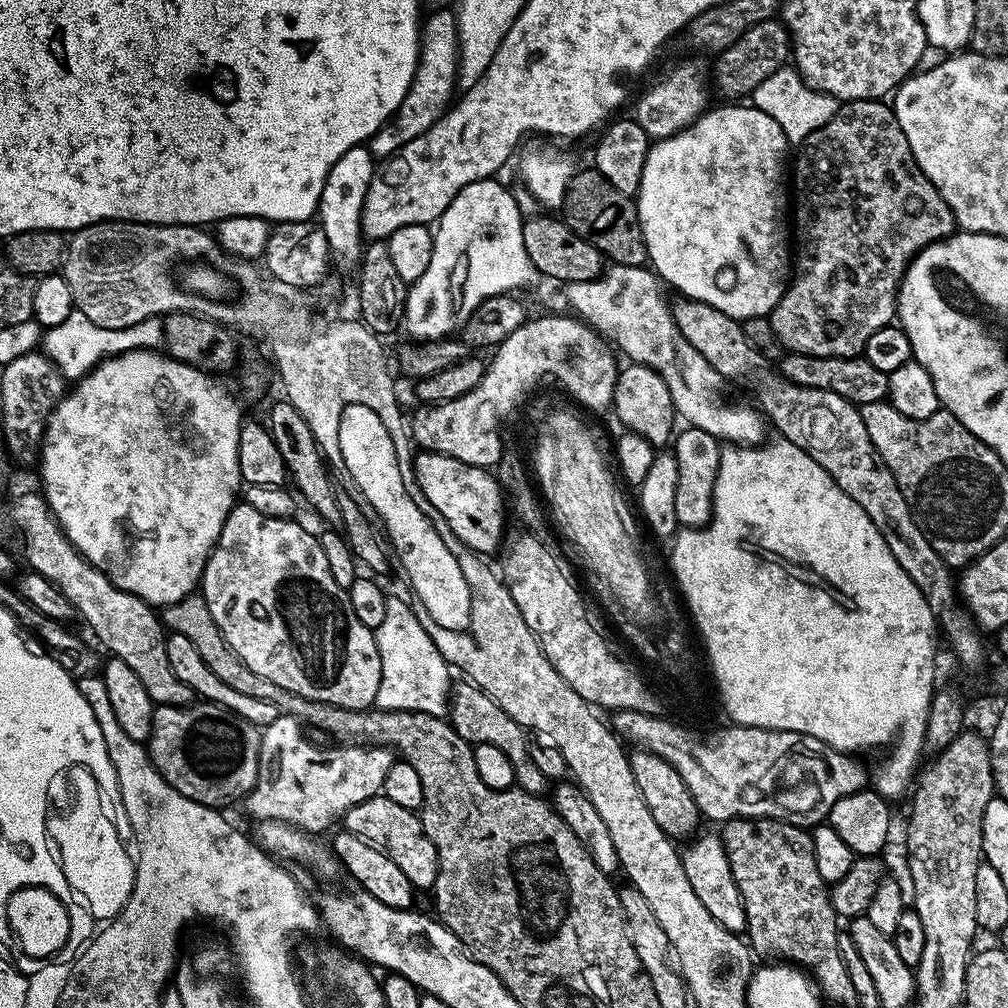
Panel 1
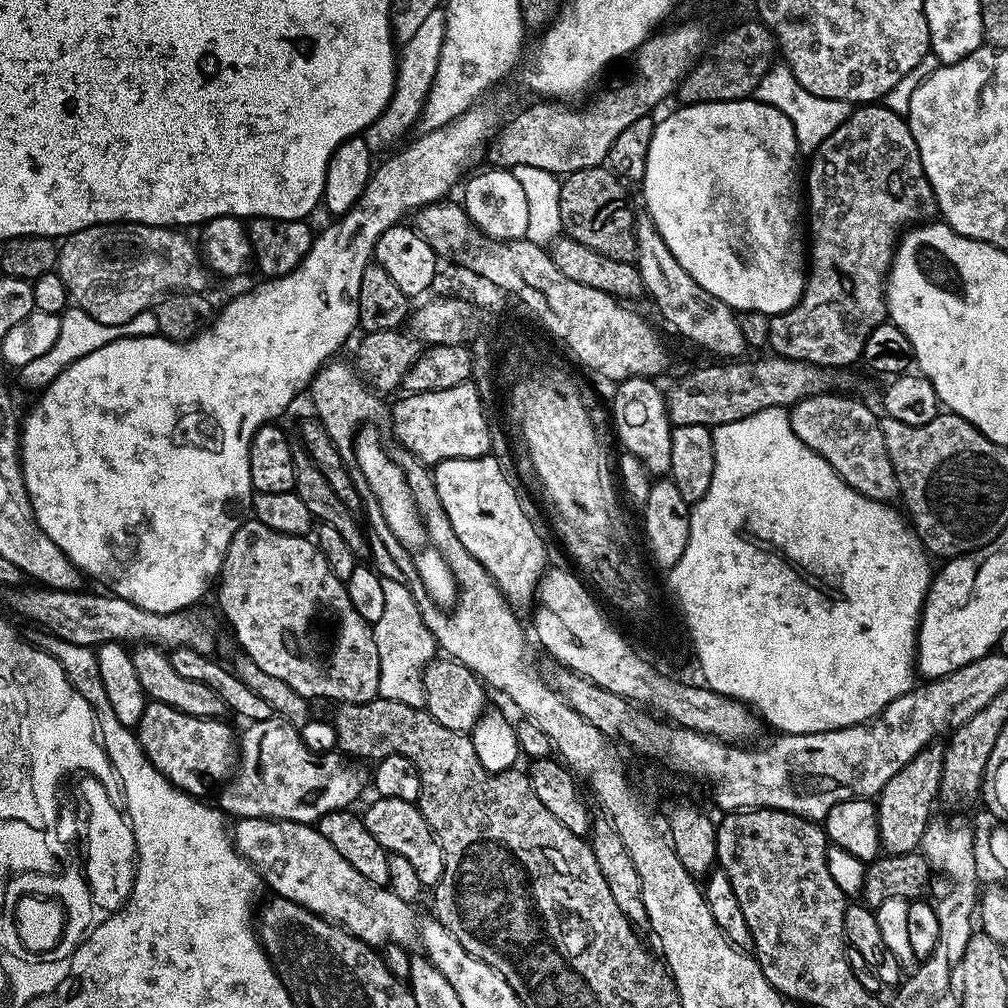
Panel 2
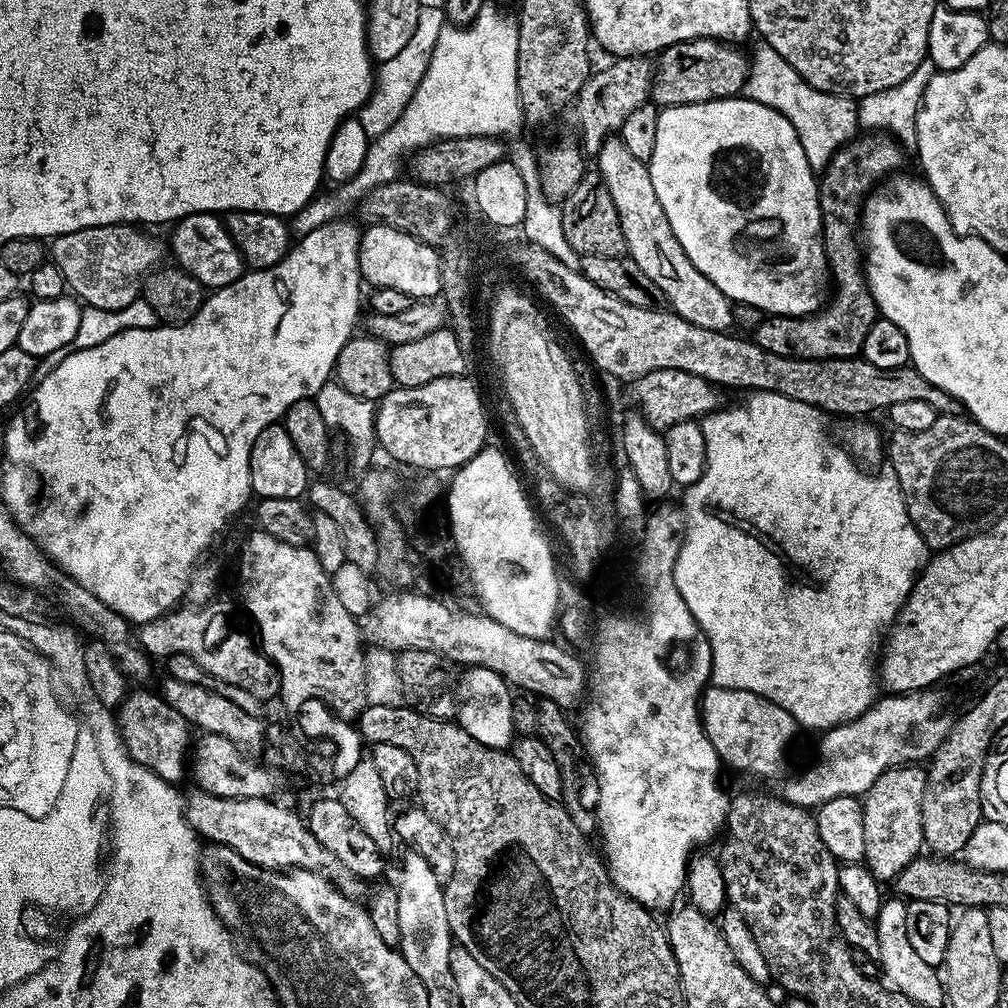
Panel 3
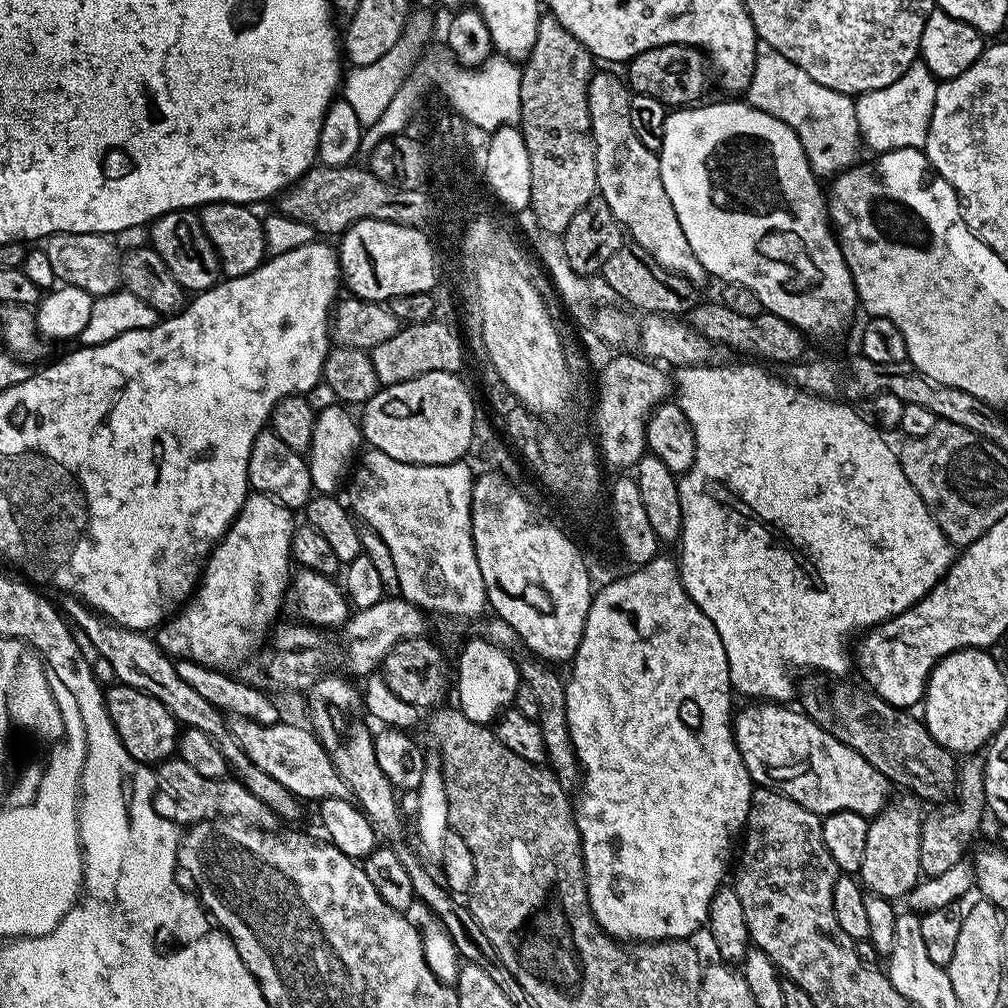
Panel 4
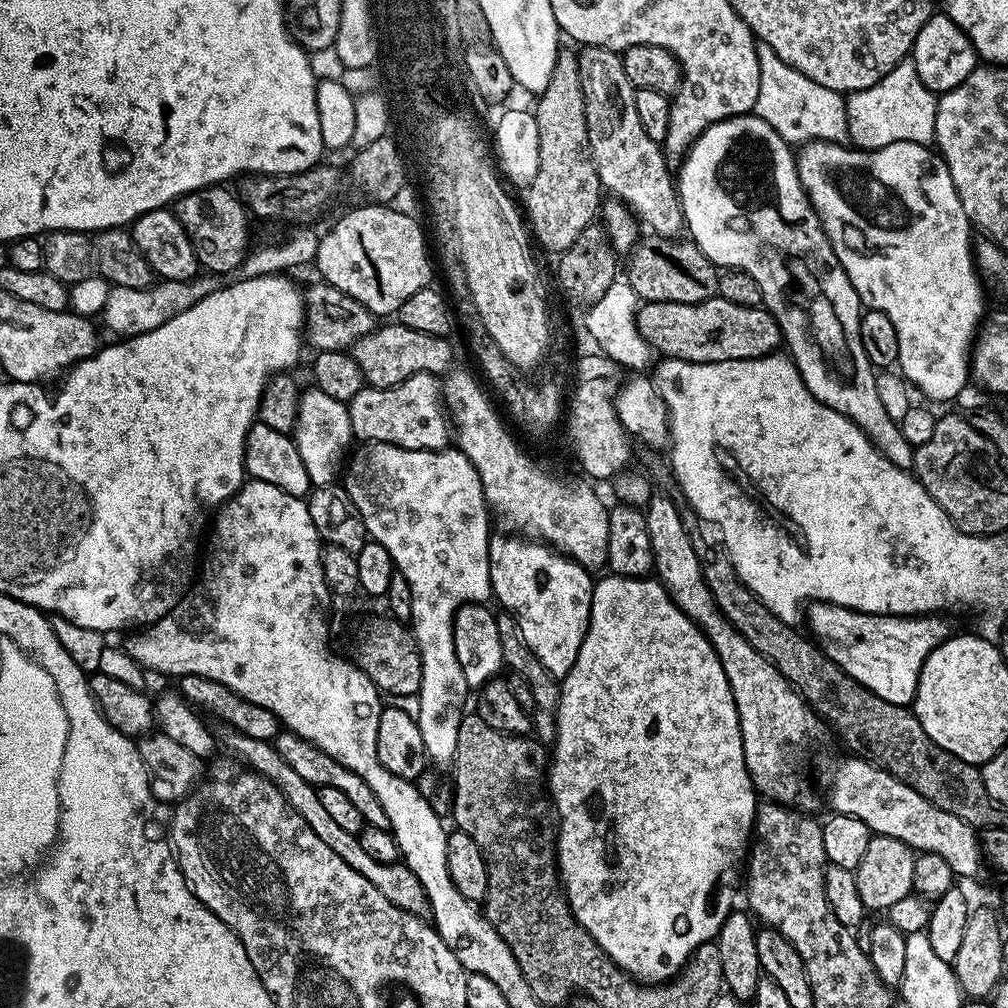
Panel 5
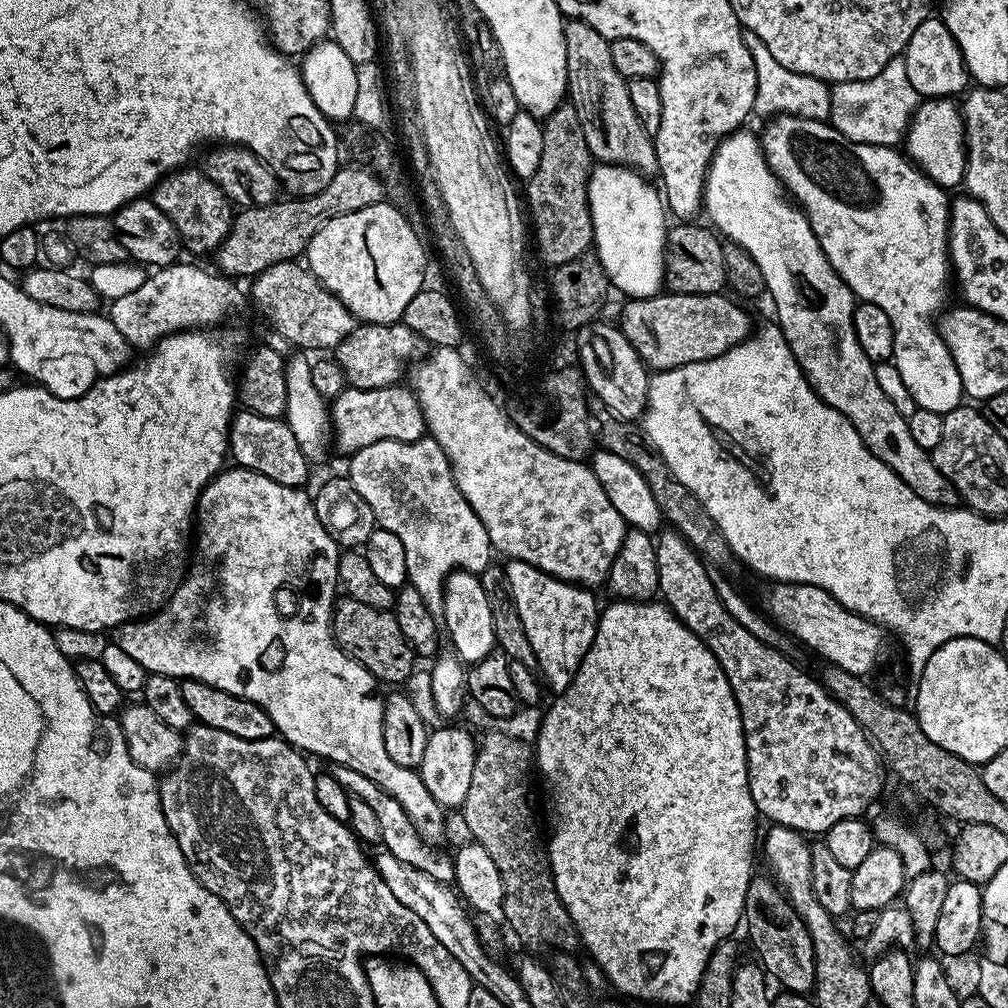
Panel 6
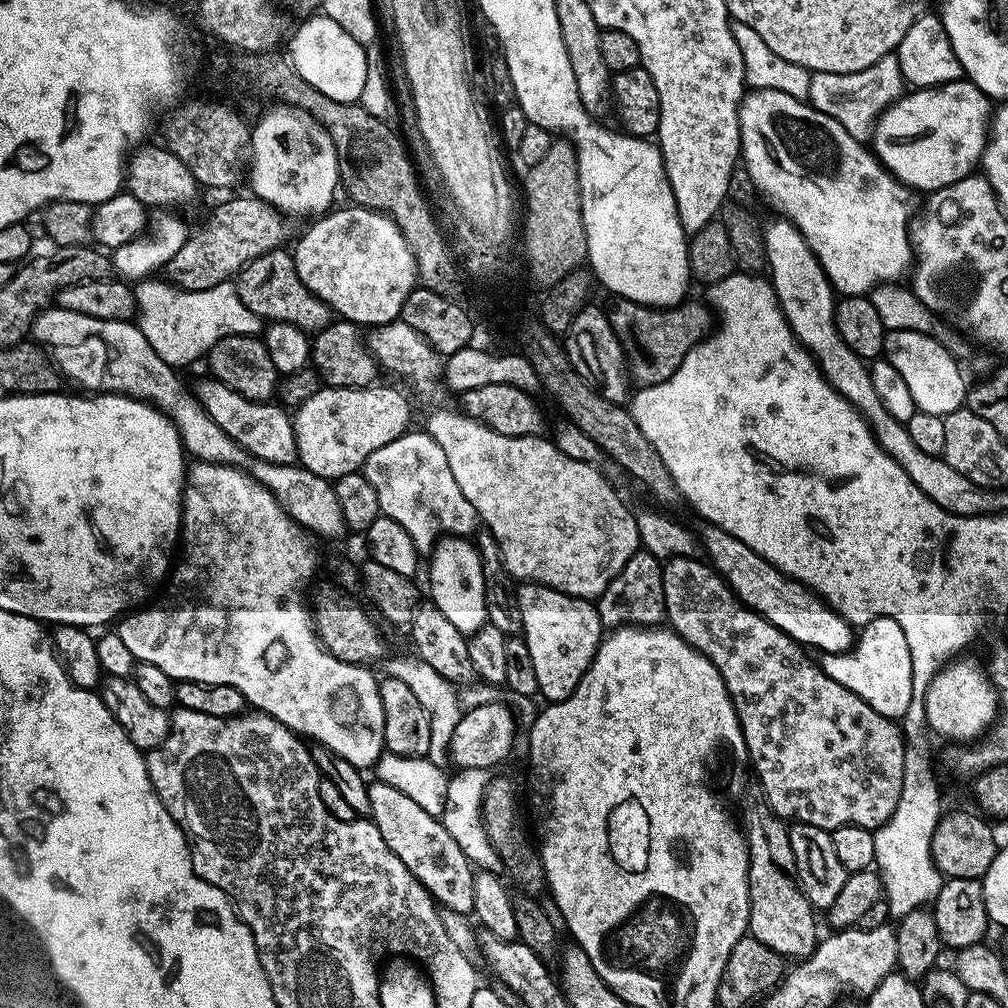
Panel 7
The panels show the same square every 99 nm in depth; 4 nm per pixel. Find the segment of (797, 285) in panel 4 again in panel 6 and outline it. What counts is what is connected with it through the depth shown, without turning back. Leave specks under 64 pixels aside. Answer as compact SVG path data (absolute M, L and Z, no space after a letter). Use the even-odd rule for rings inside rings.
M741 130L727 136L716 147L704 183L703 211L706 216L708 212L712 219L711 227L725 241L742 246L750 254L750 258L758 262L767 295L772 295L772 304L776 307L775 323L780 325L798 366L816 395L851 422L870 454L886 462L886 466L890 466L890 470L894 470L894 474L898 474L898 478L902 478L902 482L906 482L906 486L910 486L914 494L918 494L926 502L939 504L942 508L953 507L958 500L956 487L943 476L938 466L934 466L929 449L914 442L908 418L898 412L885 391L878 386L878 379L875 377L876 364L866 358L866 354L862 354L862 346L858 346L858 334L854 334L854 310L858 303L856 297L852 295L846 282L842 282L834 266L830 266L807 216L785 192L784 185L766 162L761 137L757 133L755 136L752 132Z

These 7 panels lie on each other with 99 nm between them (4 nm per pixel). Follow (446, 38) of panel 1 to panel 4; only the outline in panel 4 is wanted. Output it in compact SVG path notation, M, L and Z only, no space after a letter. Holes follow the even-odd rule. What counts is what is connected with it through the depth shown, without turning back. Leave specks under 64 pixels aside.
M420 8L417 12L410 13L409 16L405 15L403 22L404 29L398 42L394 42L394 46L390 46L390 50L386 50L386 54L382 54L378 62L370 62L370 66L349 67L343 77L342 98L350 102L350 107L354 110L354 115L361 126L373 124L378 122L378 118L382 118L382 113L386 110L386 106L390 106L394 94L398 94L402 82L425 55L424 47L427 46L428 39L432 36L431 14L426 9Z

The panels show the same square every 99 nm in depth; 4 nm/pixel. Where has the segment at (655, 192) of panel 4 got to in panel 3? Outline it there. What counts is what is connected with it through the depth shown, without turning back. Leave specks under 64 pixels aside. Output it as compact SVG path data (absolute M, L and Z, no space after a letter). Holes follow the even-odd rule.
M618 138L605 140L600 151L595 153L594 160L596 160L595 171L599 172L606 182L606 190L610 190L610 198L614 198L614 206L622 222L622 234L626 238L627 255L642 270L644 279L659 295L661 292L668 299L667 307L679 314L686 322L694 322L694 326L702 326L702 330L729 331L733 327L733 301L729 300L726 294L722 294L722 290L718 290L718 286L714 286L714 282L710 282L710 278L706 278L706 274L702 274L694 266L694 262L690 262L690 258L686 258L678 238L674 238L674 230L670 230L670 222L666 222L666 210L662 210L662 202L658 202L658 194L654 194L654 182L650 182L647 163L634 158L634 154L630 154L630 150L626 150L626 146Z

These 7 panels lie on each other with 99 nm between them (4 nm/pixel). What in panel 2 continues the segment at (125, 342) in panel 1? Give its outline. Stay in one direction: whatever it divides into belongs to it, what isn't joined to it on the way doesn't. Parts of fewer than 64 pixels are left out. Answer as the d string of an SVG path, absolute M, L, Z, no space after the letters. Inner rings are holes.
M70 306L61 313L60 322L60 332L54 346L46 354L19 367L17 374L19 374L18 380L22 387L34 390L33 392L42 390L66 365L73 364L78 358L85 357L86 354L93 353L99 347L108 345L122 336L153 336L159 333L157 316L153 309L140 311L128 322L106 324L98 322L81 308Z

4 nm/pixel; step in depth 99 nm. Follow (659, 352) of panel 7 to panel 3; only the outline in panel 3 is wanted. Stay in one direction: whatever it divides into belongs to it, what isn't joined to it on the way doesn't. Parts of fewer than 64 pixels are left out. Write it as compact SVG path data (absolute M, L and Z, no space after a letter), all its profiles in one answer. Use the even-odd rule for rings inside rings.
M872 130L849 140L822 169L818 180L822 238L828 271L834 277L834 291L822 310L811 316L769 315L764 319L754 333L756 344L762 346L762 350L770 350L770 354L778 354L782 358L807 360L859 357L863 353L866 334L870 326L874 326L878 313L868 281L864 278L858 225L862 220L865 200L881 181L903 169L900 167L904 164L904 155L905 149L895 136L883 130Z

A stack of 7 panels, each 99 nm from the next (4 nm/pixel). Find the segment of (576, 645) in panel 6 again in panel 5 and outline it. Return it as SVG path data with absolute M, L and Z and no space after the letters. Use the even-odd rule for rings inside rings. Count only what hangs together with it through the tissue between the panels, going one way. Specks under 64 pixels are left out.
M493 535L488 541L492 596L504 607L501 609L507 615L514 617L526 646L530 646L542 666L546 666L552 676L562 678L570 670L570 666L574 666L574 658L578 658L578 650L586 638L592 609L593 577L588 577L591 576L589 569L569 560L567 556L543 542L529 542L519 535L508 535L512 536Z

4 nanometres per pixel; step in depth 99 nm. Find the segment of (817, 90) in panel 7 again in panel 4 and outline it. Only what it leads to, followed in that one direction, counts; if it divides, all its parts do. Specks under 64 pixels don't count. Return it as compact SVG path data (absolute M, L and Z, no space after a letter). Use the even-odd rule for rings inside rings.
M917 62L908 67L906 74L902 74L902 78L898 78L898 82L890 82L890 86L886 86L882 90L859 93L855 97L855 102L861 141L867 147L869 144L874 150L873 153L876 154L899 148L923 149L930 130L930 118L934 114L937 83L937 77L933 76L932 71L923 62Z

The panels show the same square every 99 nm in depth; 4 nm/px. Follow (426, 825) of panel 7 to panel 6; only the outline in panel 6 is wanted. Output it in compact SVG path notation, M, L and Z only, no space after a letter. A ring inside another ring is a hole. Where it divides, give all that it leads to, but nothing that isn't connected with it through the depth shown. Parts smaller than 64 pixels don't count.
M332 764L330 775L348 791L349 796L362 798L362 802L366 802L370 806L370 810L374 810L374 814L378 814L378 826L382 826L380 839L383 847L390 854L394 854L394 858L398 858L398 862L406 862L410 866L430 874L430 878L443 884L451 885L455 881L456 874L452 865L452 856L449 853L439 852L436 846L425 840L414 826L412 819L406 814L403 806L390 794L386 794L386 790L382 790L373 780L366 778L366 774L358 774L358 770L350 770L341 764Z

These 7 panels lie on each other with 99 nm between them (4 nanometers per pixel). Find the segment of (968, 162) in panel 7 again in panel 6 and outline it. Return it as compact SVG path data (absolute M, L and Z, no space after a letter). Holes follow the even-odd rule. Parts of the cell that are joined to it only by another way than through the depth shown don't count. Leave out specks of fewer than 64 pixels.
M928 98L912 116L906 133L906 155L916 167L945 190L960 188L968 165L968 149L964 139L964 113L952 98Z

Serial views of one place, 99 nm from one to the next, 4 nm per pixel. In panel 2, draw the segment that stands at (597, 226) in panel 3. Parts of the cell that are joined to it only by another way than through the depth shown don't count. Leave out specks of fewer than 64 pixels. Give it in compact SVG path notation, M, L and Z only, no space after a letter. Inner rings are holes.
M607 166L567 173L560 185L563 235L574 242L582 242L582 246L590 246L590 250L598 254L606 254L606 258L633 263L636 258L637 213L632 212L624 187L625 181Z

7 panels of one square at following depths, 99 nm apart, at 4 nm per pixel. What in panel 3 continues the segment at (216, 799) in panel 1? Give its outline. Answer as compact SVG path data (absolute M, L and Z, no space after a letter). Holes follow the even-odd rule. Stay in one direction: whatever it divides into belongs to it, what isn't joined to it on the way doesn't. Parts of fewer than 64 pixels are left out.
M129 691L118 706L118 727L120 737L124 740L124 748L134 762L146 766L169 782L177 782L176 780L186 776L190 768L193 729L188 720L178 714L178 710L174 710L165 702L163 695Z

